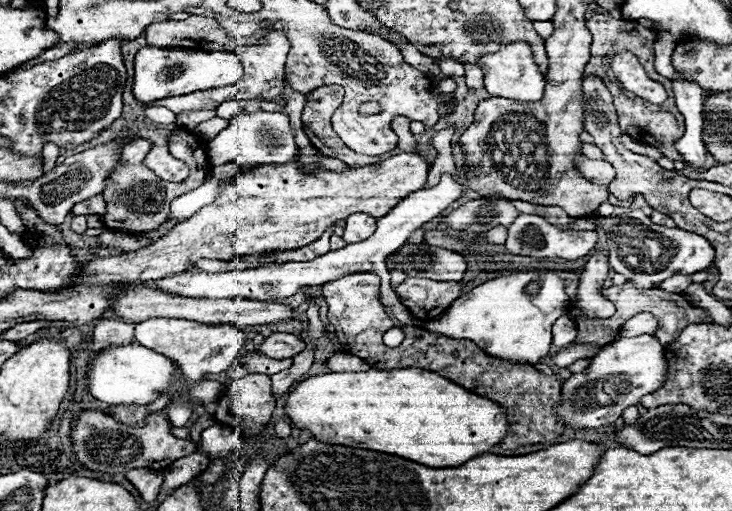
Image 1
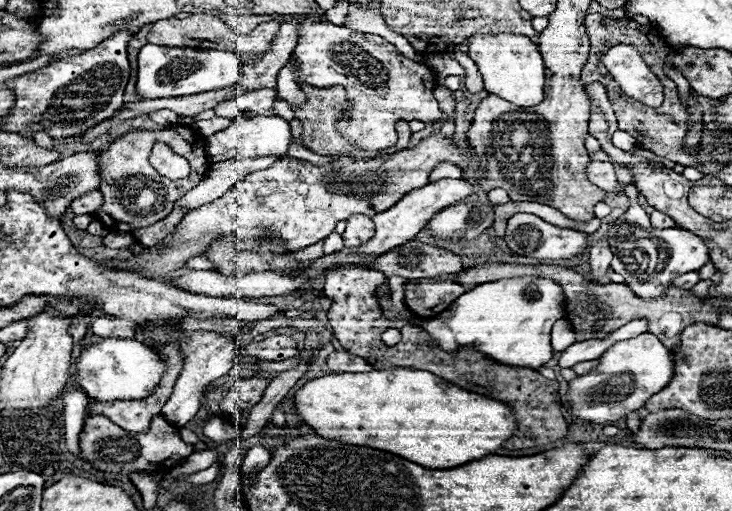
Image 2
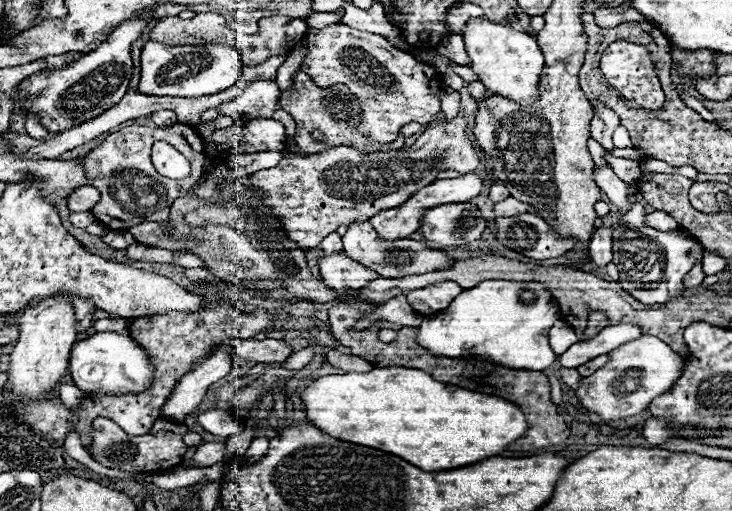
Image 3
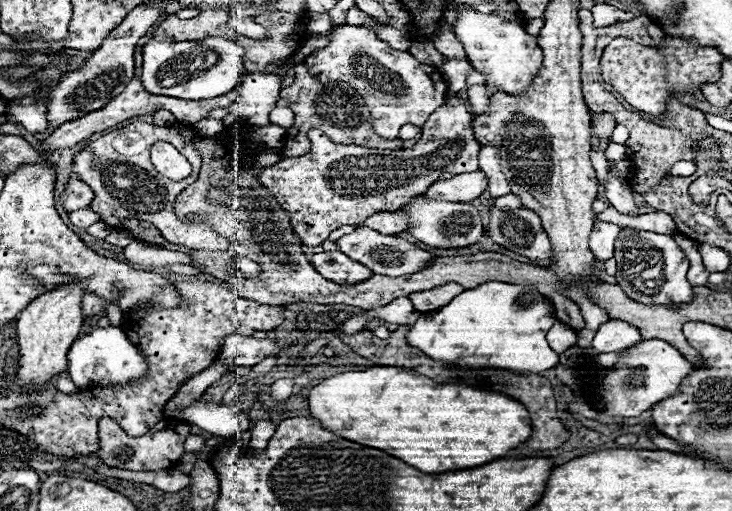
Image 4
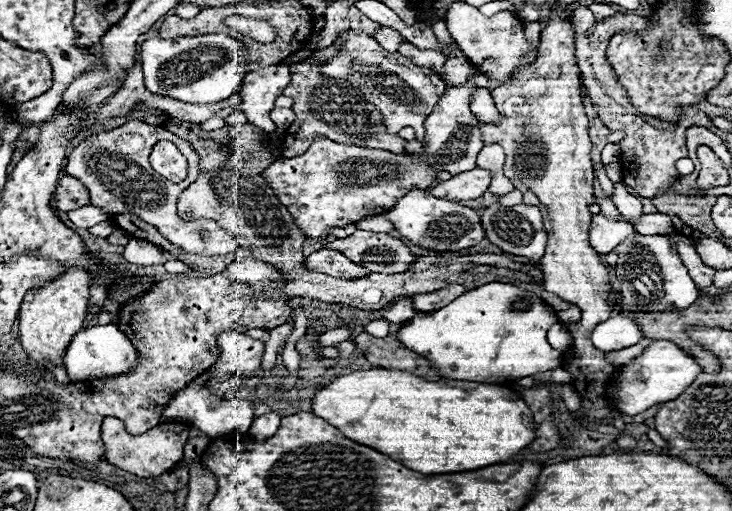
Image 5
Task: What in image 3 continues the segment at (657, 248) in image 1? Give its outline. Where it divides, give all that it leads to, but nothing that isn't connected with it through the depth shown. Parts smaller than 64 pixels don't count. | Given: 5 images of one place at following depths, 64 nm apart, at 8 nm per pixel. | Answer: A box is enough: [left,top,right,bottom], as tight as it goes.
[614,204,702,302]

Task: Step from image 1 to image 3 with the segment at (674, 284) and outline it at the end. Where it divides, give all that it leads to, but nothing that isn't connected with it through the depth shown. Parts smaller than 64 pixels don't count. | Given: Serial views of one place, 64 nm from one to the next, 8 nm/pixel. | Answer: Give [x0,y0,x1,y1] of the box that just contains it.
[684,262,706,288]

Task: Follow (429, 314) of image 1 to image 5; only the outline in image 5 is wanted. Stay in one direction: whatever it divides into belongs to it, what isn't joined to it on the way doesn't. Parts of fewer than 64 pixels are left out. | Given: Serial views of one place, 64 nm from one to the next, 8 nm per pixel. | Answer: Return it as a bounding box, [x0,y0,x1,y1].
[412,284,466,312]

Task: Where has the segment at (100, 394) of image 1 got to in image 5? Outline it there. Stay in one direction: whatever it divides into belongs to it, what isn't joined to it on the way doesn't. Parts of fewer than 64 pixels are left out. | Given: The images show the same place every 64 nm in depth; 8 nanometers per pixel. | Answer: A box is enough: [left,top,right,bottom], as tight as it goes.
[64,324,138,380]

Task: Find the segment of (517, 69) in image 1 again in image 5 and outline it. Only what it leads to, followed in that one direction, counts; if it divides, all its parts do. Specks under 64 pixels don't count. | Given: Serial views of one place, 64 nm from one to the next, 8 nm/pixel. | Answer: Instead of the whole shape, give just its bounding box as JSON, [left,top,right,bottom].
[446,2,536,82]

